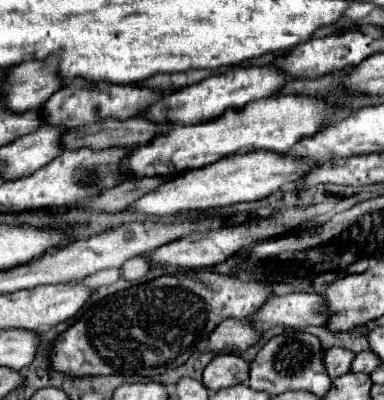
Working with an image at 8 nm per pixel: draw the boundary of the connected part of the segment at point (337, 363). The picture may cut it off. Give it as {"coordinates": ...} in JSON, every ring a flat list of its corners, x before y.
{"coordinates":[[330,348,324,352,324,362,330,378,338,378,346,372,350,372,350,362,354,360,352,350,342,350,342,348]]}

